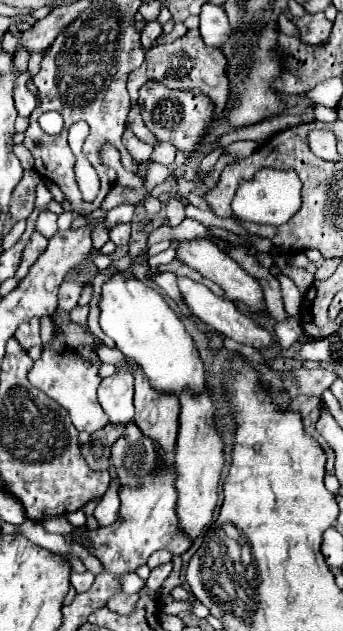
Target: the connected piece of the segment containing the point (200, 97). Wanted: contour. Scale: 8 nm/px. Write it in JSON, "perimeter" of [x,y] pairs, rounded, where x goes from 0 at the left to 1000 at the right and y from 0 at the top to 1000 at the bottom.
{"perimeter":[[[431,127],[408,139],[408,174],[426,203],[472,225],[507,228],[531,241],[560,241],[595,216],[606,216],[606,203],[618,197],[618,162],[589,146],[536,146],[536,143],[496,143],[455,127]]]}

